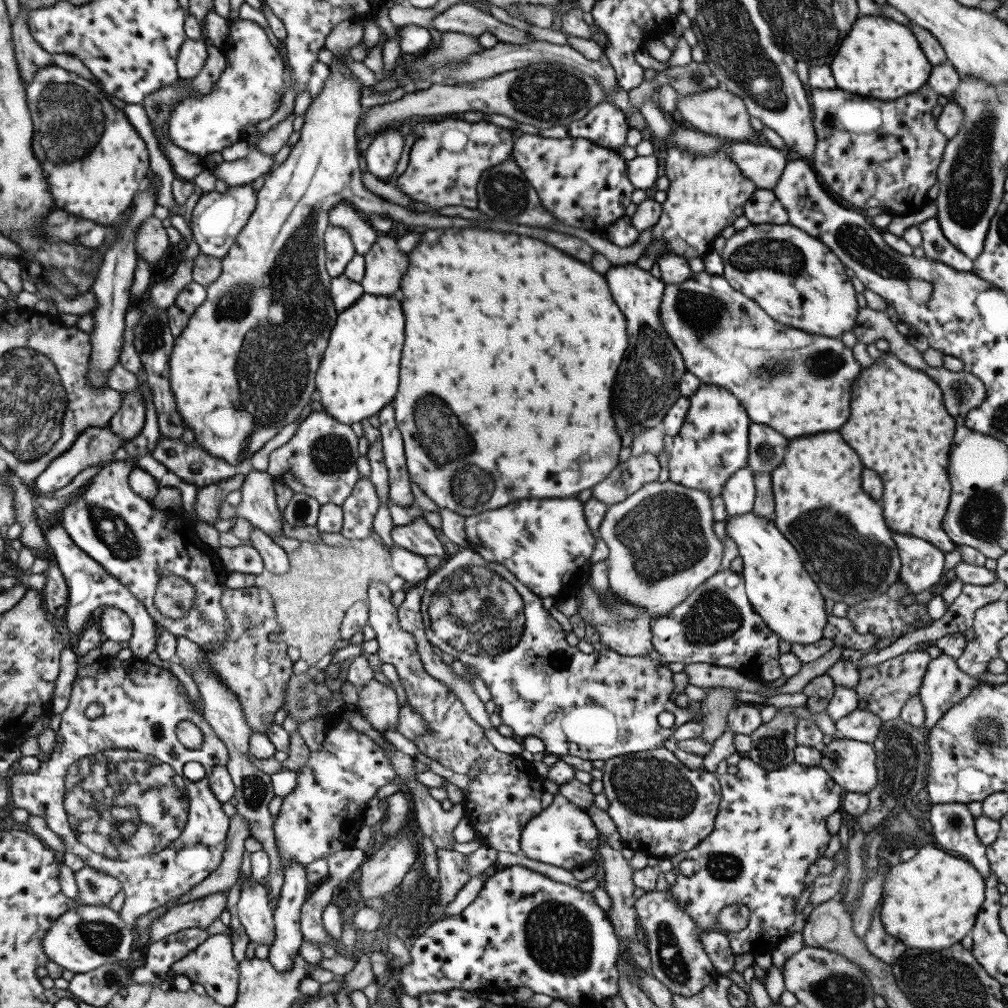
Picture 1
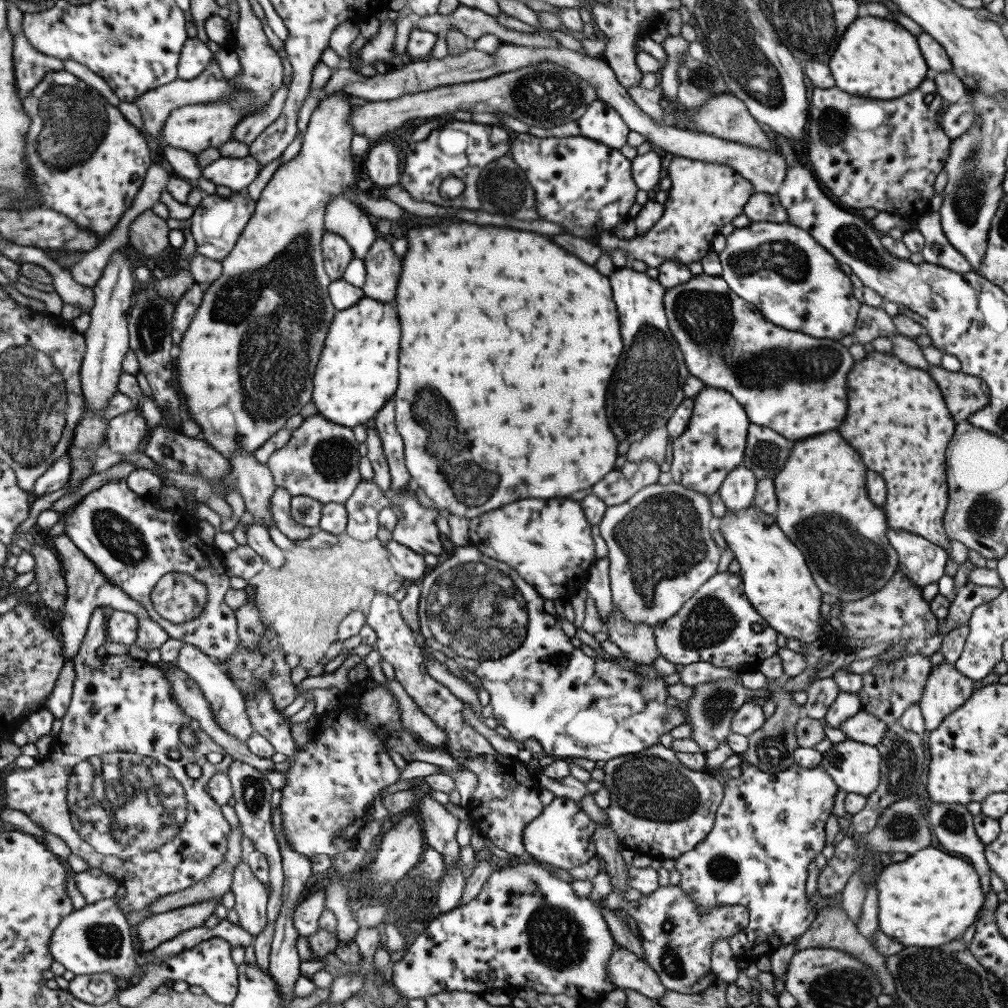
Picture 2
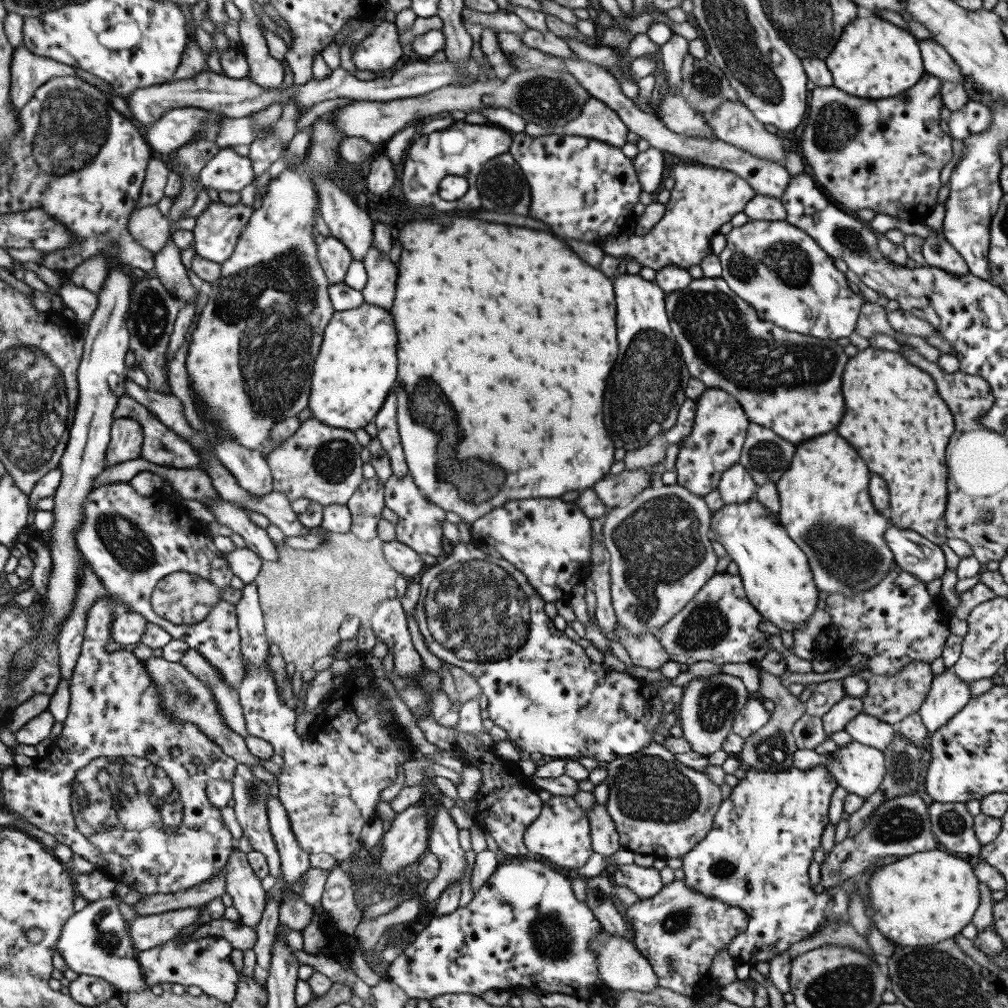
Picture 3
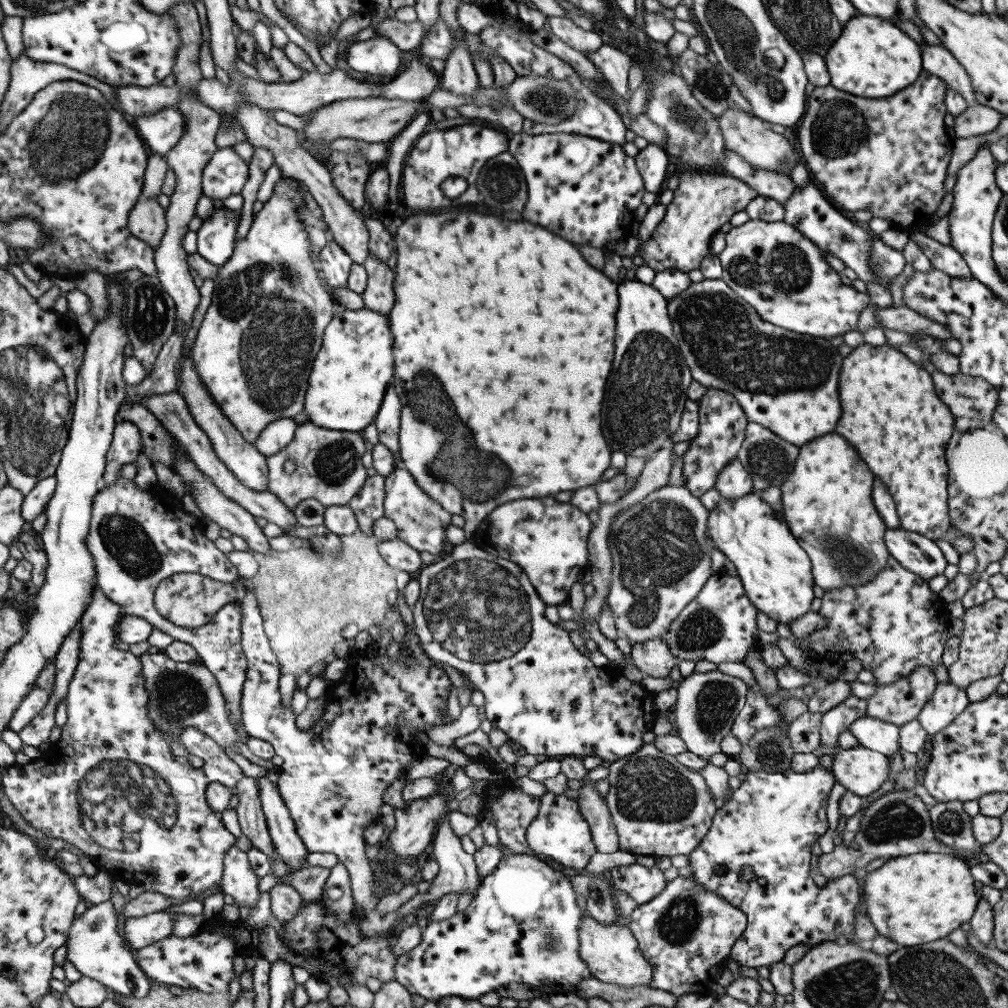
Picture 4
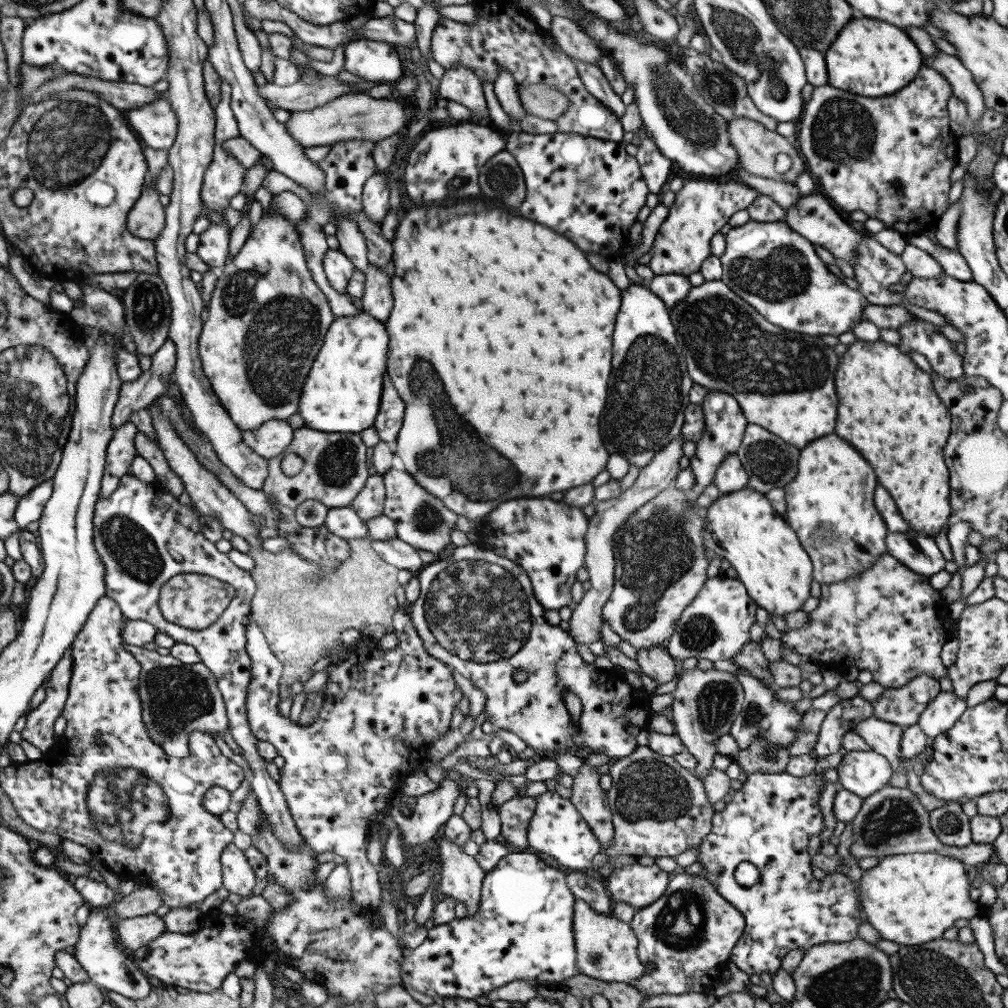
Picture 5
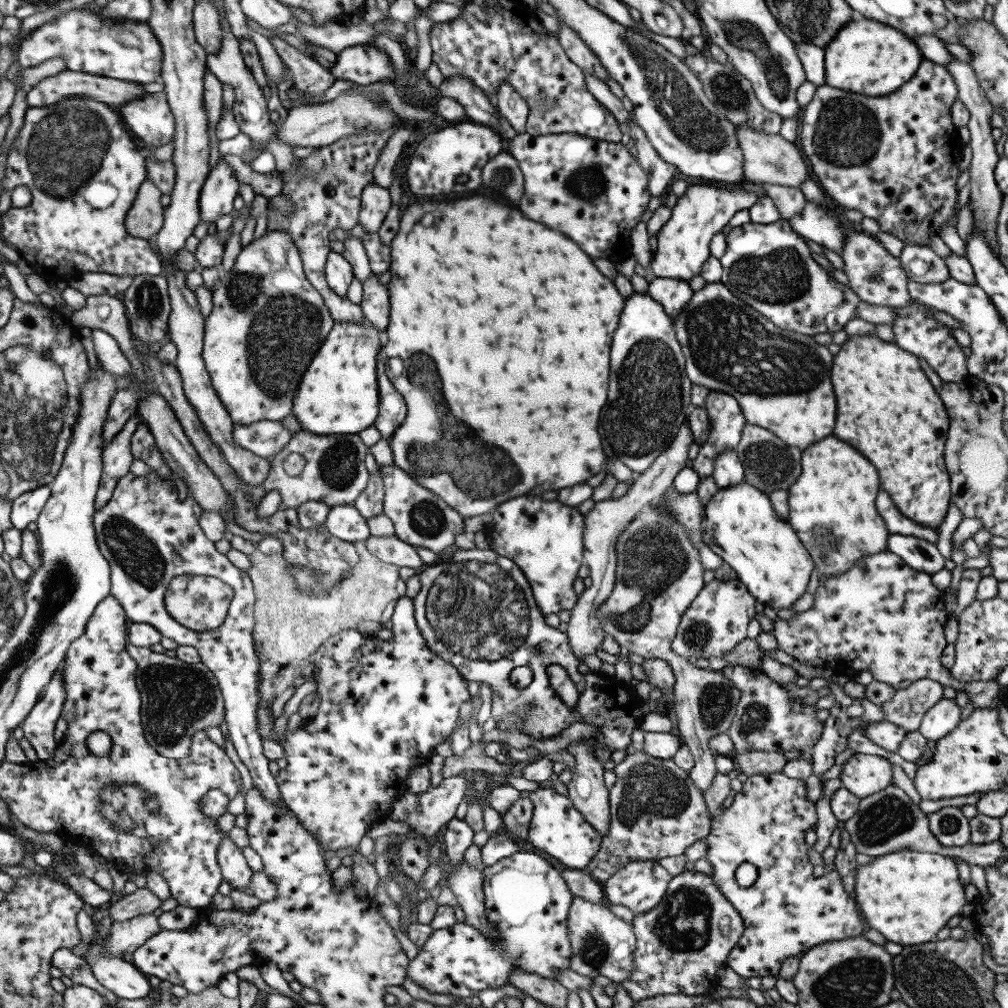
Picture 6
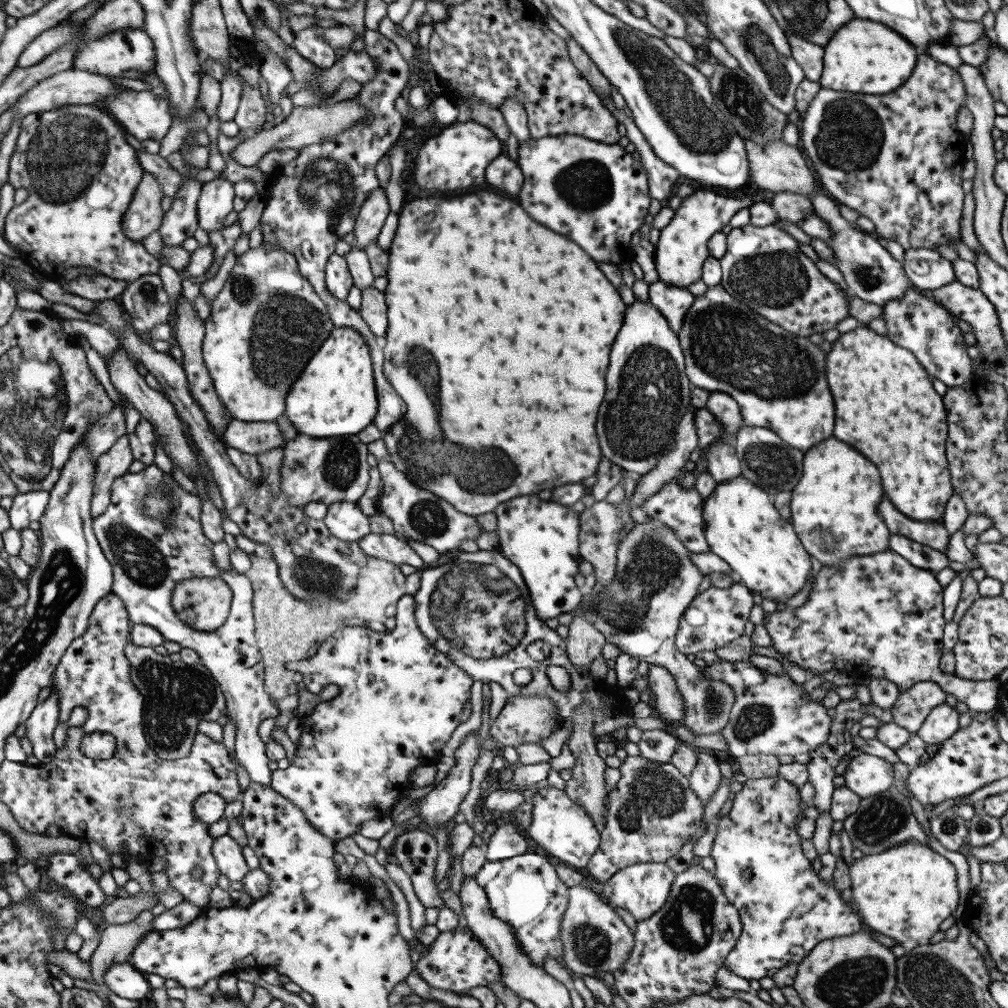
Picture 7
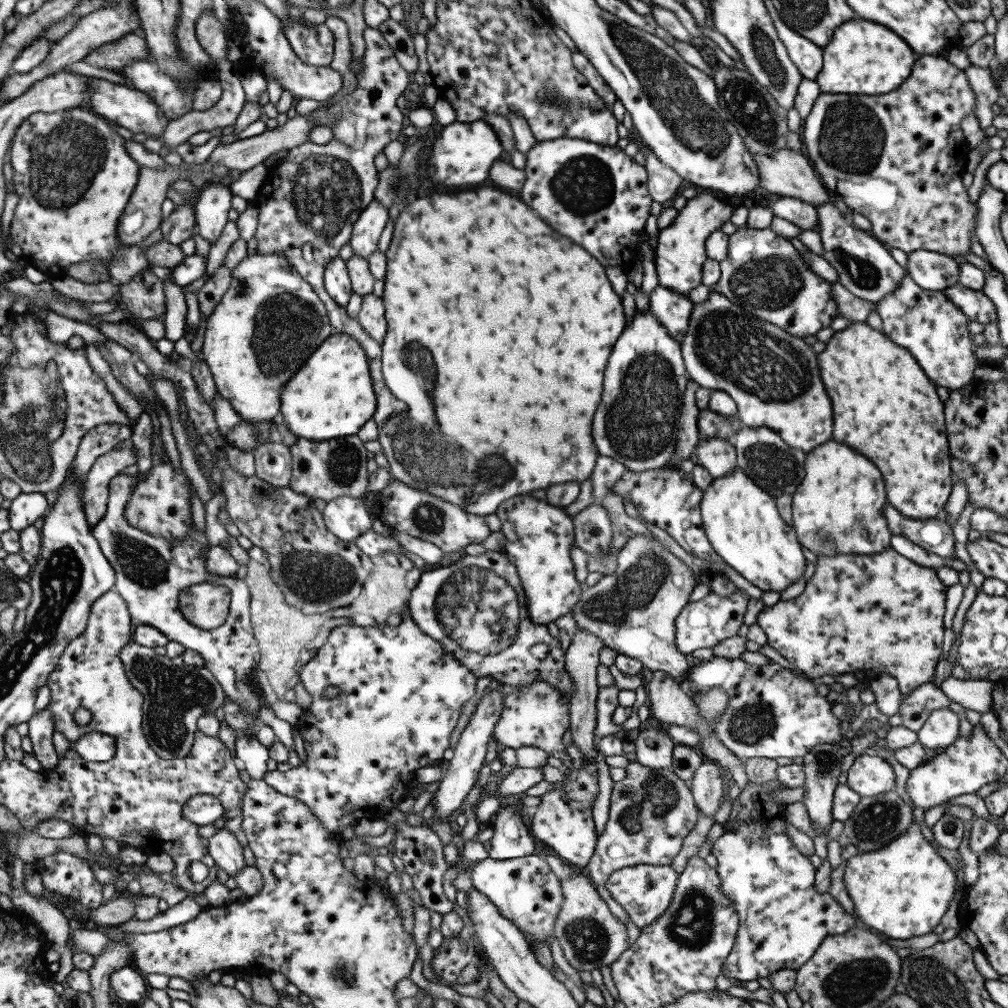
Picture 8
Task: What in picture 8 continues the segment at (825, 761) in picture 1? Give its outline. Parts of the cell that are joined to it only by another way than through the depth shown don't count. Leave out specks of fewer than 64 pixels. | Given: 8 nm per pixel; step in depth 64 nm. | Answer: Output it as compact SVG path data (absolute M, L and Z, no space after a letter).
M861 755L847 771L847 784L861 797L876 796L895 788L892 765L880 756Z

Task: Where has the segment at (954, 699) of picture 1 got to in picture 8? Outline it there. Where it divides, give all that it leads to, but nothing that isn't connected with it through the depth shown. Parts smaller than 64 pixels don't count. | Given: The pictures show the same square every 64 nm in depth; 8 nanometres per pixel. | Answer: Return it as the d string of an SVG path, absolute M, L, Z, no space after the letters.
M950 708L934 710L918 730L918 740L923 747L929 749L946 749L958 740L960 722L956 712Z

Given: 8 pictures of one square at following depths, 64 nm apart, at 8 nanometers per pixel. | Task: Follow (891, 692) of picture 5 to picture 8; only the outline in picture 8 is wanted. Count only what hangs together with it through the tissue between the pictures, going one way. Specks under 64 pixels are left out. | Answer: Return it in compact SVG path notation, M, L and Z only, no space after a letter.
M934 684L918 686L912 693L906 694L900 704L898 715L902 717L901 726L918 733L934 710L950 708L951 703L950 698Z

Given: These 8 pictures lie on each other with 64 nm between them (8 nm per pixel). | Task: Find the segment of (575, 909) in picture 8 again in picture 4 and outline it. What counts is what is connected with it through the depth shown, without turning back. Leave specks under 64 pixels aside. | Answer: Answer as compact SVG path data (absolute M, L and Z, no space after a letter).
M577 894L578 906L585 912L579 930L580 958L593 972L593 977L608 984L648 987L653 977L651 964L644 960L636 937L630 932L625 921L615 924L600 924L585 910L586 899Z

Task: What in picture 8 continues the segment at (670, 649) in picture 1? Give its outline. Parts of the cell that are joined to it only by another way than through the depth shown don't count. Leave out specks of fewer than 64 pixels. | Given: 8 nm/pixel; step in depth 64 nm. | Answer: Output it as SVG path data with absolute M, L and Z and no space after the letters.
M739 587L730 596L720 596L710 590L701 600L689 602L675 620L675 643L678 650L685 655L698 648L714 648L719 642L738 634L744 622L748 606L748 595Z

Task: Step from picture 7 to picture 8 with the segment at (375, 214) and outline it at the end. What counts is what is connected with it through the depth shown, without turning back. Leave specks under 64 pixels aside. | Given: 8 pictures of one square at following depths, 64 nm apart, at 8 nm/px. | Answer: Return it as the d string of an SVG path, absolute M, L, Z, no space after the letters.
M372 200L371 204L366 206L366 210L354 224L349 242L354 256L368 260L370 254L378 250L381 234L389 221L388 212L378 200Z

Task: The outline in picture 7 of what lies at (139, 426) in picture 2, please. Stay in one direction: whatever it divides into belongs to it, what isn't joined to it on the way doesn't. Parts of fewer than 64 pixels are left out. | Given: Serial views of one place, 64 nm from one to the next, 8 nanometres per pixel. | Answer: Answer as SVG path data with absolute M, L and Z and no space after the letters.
M78 336L78 343L84 350L90 371L92 371L96 379L100 381L100 384L102 387L104 387L104 391L106 391L106 394L110 400L113 403L122 403L124 405L124 421L126 432L120 436L120 438L116 440L116 442L104 454L101 454L97 458L96 475L94 475L95 489L91 500L91 515L94 518L96 515L103 513L105 511L105 508L109 505L112 490L111 486L113 481L116 478L127 474L128 469L130 468L130 464L134 462L133 452L131 451L129 445L129 433L134 432L136 425L140 422L141 414L134 408L134 406L132 406L132 404L129 403L129 401L123 395L121 395L116 390L116 388L114 388L114 385L111 382L108 365L99 353L98 348L90 345L84 336Z

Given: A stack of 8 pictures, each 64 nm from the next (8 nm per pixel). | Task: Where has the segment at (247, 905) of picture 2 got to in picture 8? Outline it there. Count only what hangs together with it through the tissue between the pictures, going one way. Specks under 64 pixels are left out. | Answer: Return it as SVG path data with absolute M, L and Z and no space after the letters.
M225 827L209 838L208 854L228 876L235 876L246 867L243 847L236 836Z

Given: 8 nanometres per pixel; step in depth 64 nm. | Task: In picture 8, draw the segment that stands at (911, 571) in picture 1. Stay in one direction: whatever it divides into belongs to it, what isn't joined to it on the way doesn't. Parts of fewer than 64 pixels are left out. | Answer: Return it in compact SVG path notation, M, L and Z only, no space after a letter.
M900 534L891 536L890 547L898 554L926 568L938 569L942 568L942 566L949 566L954 570L958 570L958 572L966 568L966 563L960 561L960 559L938 557Z

